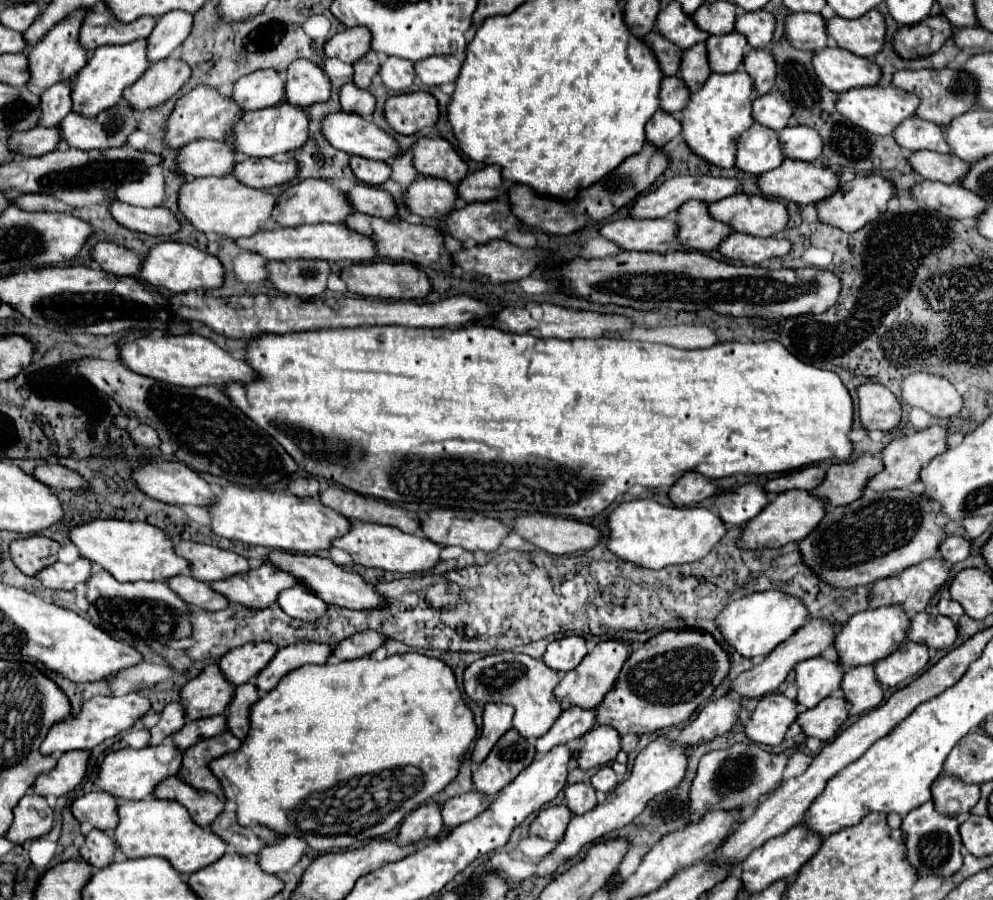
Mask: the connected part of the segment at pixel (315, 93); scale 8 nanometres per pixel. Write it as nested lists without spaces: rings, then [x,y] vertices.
[[[298,58],[288,66],[286,102],[300,106],[300,108],[308,108],[316,102],[328,100],[330,90],[332,90],[330,78],[318,64],[306,58]]]

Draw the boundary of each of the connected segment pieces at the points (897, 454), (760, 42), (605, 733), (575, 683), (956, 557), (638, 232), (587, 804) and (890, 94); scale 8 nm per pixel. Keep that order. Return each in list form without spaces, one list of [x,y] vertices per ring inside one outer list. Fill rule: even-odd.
[[[930,426],[926,430],[902,436],[892,440],[884,450],[882,450],[882,462],[884,462],[884,470],[880,474],[876,474],[866,488],[874,490],[874,492],[882,492],[882,490],[896,490],[896,488],[906,488],[910,484],[914,484],[920,478],[920,470],[938,454],[942,454],[946,450],[946,430],[942,426]]]
[[[758,10],[754,14],[742,12],[736,18],[736,32],[744,34],[752,48],[766,48],[766,44],[772,40],[774,28],[776,18],[766,10]]]
[[[594,726],[576,742],[578,768],[590,770],[614,762],[620,750],[620,734],[612,726]]]
[[[608,640],[608,642],[600,642],[594,646],[592,652],[586,654],[586,658],[570,672],[566,672],[558,686],[554,688],[554,696],[558,700],[558,704],[562,706],[562,710],[568,710],[572,706],[584,708],[584,710],[592,710],[596,708],[602,698],[606,696],[606,692],[612,688],[612,684],[616,682],[620,668],[624,666],[626,658],[630,656],[630,644],[618,642],[618,640]]]
[[[948,536],[938,548],[938,554],[940,558],[944,558],[944,562],[950,562],[950,564],[962,562],[970,554],[970,542],[960,536]]]
[[[620,218],[606,222],[600,228],[600,234],[616,242],[622,250],[640,250],[640,252],[668,252],[676,244],[676,220],[674,218]]]
[[[590,784],[566,786],[564,798],[566,798],[566,806],[572,814],[586,814],[588,810],[592,810],[598,804],[596,792]]]
[[[872,86],[872,88],[854,88],[848,90],[844,94],[840,94],[836,108],[842,116],[846,116],[850,122],[854,122],[856,126],[878,134],[878,136],[886,136],[892,134],[894,128],[906,120],[912,118],[916,114],[916,108],[920,104],[920,98],[916,94],[904,92],[900,88],[882,88],[882,86]]]

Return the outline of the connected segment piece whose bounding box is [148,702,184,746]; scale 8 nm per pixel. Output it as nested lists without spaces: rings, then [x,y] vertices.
[[[180,702],[168,704],[162,710],[162,714],[160,714],[160,722],[154,728],[150,728],[150,742],[148,742],[148,746],[160,744],[170,734],[174,734],[176,730],[180,730],[182,724],[184,724],[184,706]]]

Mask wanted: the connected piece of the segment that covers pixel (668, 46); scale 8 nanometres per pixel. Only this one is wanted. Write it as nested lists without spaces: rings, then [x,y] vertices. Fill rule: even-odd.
[[[650,32],[644,36],[644,40],[652,46],[654,54],[658,56],[658,62],[662,66],[664,76],[676,76],[680,70],[680,60],[682,60],[682,50],[678,46],[674,46],[672,42],[668,42],[666,38],[662,38],[660,32]]]

